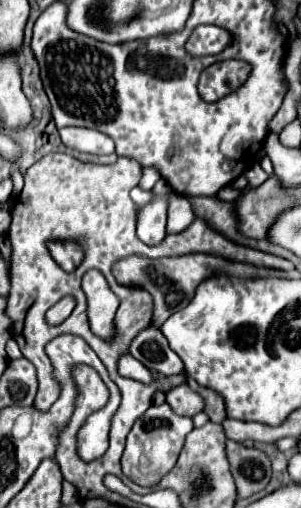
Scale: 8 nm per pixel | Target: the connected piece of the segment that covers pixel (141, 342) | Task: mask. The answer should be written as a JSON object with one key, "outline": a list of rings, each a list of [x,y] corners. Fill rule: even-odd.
{"outline":[[[149,326],[135,336],[129,352],[133,358],[141,360],[149,370],[157,370],[159,374],[177,376],[183,372],[181,358],[177,358],[161,330],[155,326]]]}

